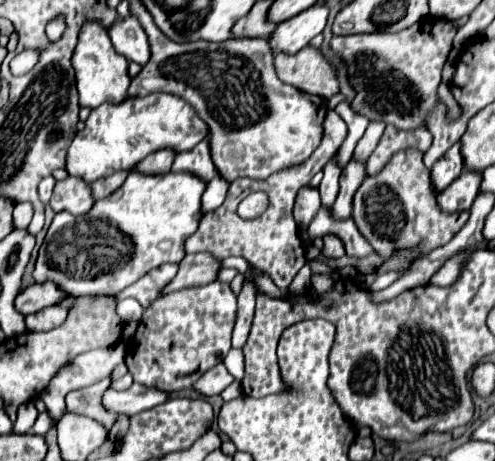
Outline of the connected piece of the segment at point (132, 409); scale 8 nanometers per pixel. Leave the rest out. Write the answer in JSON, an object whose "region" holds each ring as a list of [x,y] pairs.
{"region":[[[132,384],[126,392],[118,392],[114,388],[108,388],[102,396],[102,404],[108,412],[126,412],[130,416],[150,410],[158,404],[164,404],[170,398],[168,392],[158,388],[148,388],[142,384]]]}

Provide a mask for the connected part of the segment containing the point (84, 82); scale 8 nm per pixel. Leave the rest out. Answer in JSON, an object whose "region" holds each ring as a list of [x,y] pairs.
{"region":[[[86,20],[86,24],[80,30],[78,44],[72,54],[72,66],[76,70],[76,84],[80,92],[80,104],[96,108],[104,102],[118,104],[126,98],[126,90],[130,86],[130,74],[128,74],[128,60],[120,56],[108,36],[108,30],[98,24],[98,20]]]}

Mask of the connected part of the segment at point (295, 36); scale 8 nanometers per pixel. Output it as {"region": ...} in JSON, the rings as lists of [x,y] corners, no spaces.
{"region":[[[312,6],[298,16],[282,22],[276,26],[272,36],[268,38],[268,44],[274,54],[284,52],[284,54],[296,54],[308,42],[320,34],[326,26],[328,20],[328,8],[326,6]]]}

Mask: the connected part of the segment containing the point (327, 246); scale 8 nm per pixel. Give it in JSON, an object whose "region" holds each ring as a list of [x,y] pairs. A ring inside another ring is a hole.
{"region":[[[324,236],[322,254],[326,254],[328,258],[342,258],[346,254],[342,240],[338,236]]]}

